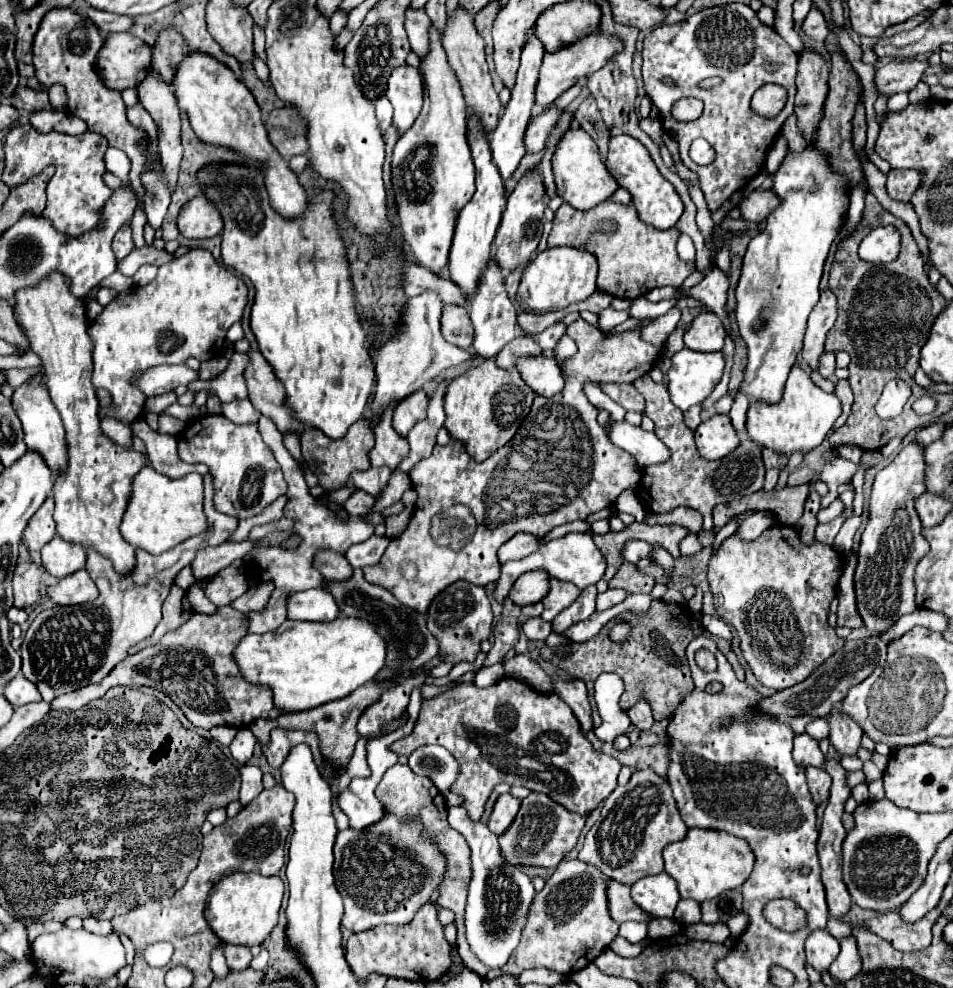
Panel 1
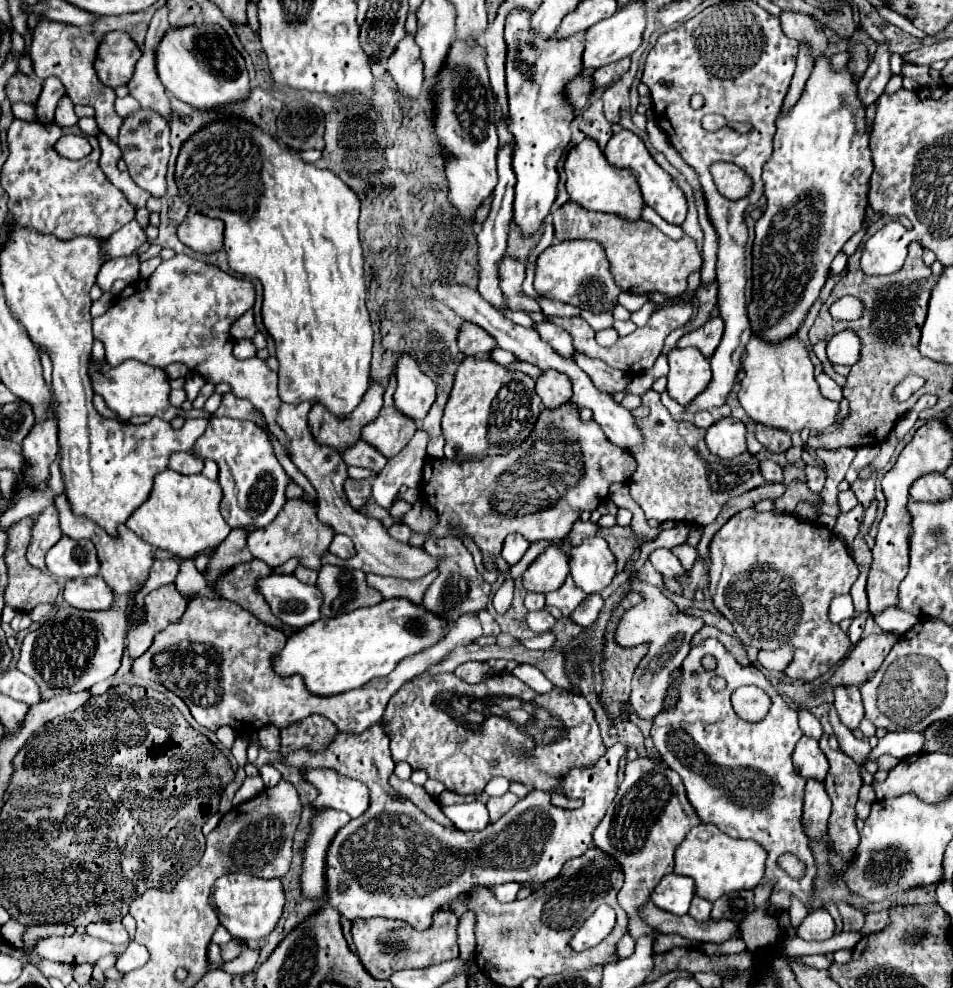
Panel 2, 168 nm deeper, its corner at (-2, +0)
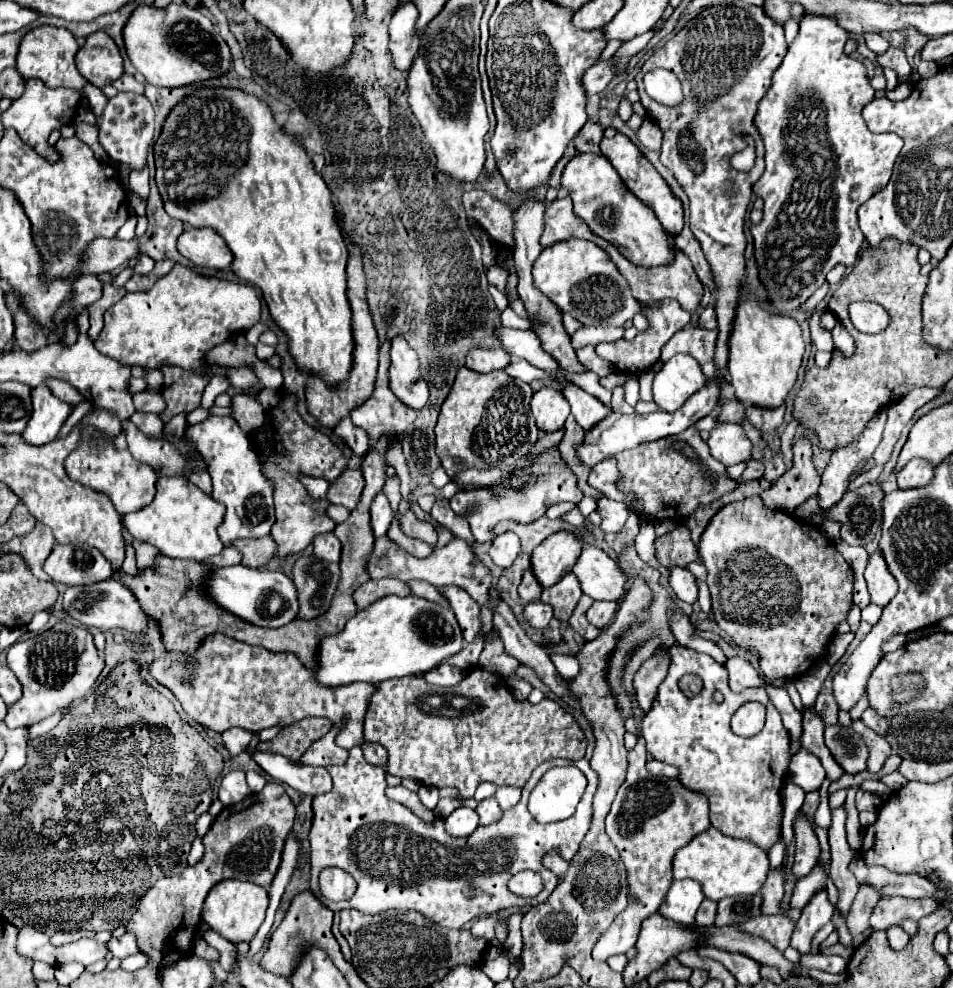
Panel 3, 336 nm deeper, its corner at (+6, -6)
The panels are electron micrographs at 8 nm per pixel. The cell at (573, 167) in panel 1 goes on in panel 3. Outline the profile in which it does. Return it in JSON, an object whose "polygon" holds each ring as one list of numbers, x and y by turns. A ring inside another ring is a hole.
{"polygon":[[576,154,562,172,562,188,568,190,568,196,574,202,574,214,578,218,582,218,596,236,602,236,604,240,614,244,630,262,634,262,638,266,660,266,660,264,666,264,672,260,674,248,670,244,670,236,664,232,664,228,656,220,654,212,648,206,640,204,640,200,636,200,636,196,632,196,632,192,628,192,628,188,620,180,618,172,612,168,612,164,608,164,608,160,604,160,604,156]]}

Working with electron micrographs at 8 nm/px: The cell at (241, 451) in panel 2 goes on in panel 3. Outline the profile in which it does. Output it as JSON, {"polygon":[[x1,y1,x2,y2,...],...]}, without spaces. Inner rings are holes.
{"polygon":[[208,416,204,422,190,426,186,430,186,438,196,444,196,450,208,466,214,486,212,498,226,506,224,520,218,526,218,536,224,546,236,538,268,536,270,526,274,524,274,482,264,476,262,462,258,460,248,434,244,434,230,416]]}

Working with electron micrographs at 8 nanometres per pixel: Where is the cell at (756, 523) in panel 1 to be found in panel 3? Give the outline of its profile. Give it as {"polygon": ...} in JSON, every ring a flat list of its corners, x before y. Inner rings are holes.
{"polygon":[[792,420,786,430,782,432,782,458,784,458,784,464,786,464,786,472,792,468,792,436,796,432,796,428,800,426,800,420]]}

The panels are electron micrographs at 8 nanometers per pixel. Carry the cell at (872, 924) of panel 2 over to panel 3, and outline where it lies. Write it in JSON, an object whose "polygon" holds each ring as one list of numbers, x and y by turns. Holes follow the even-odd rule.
{"polygon":[[890,926,890,928,886,930,886,934,888,934,888,942,890,942,890,946,892,946,894,950,904,948,904,946,908,944,908,938,910,938,904,930,900,930,900,926]]}

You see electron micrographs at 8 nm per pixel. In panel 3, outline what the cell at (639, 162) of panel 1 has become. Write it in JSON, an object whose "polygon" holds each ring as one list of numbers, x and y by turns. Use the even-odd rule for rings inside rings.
{"polygon":[[616,132,612,138,602,138,600,142,600,150,602,154,608,158,608,162,616,168,616,172,620,174,622,182,628,186,628,190,642,200,648,208,654,210,656,218,660,220,660,224,664,226,664,230,668,234,676,234,682,230,684,226,684,212,682,212,682,202,672,194,672,190,668,188,668,184,662,180,662,176,652,168,652,164,646,160,646,156,638,150,638,146,634,142,630,142,628,136]]}

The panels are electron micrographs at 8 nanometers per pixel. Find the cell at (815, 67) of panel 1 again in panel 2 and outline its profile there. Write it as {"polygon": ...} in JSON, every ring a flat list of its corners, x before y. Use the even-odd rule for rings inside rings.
{"polygon":[[782,10,780,20,782,20,784,34,798,42,806,40,812,48,814,58,822,56,828,50,828,38,824,34,824,26,816,16,798,10]]}

